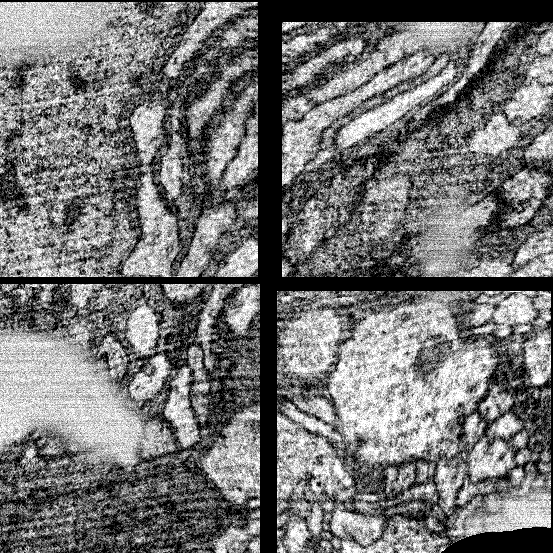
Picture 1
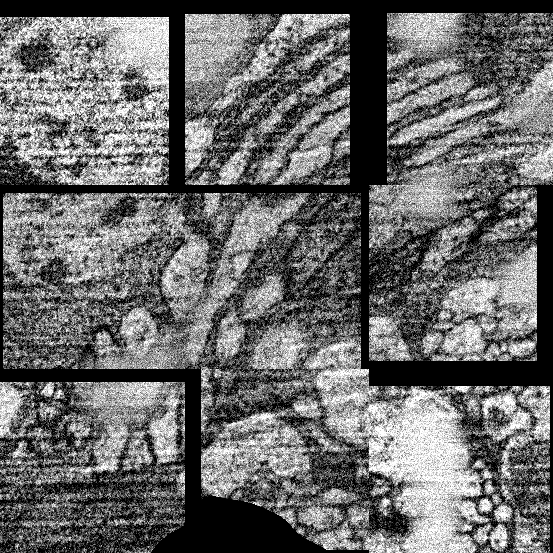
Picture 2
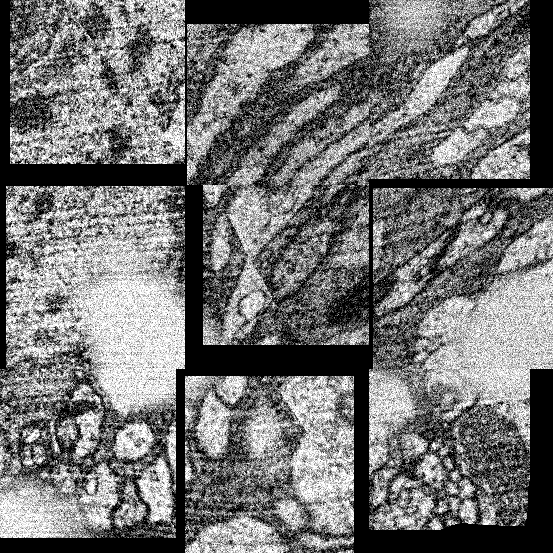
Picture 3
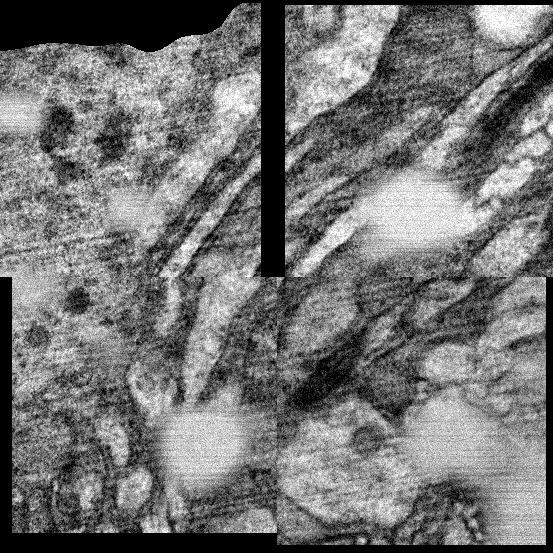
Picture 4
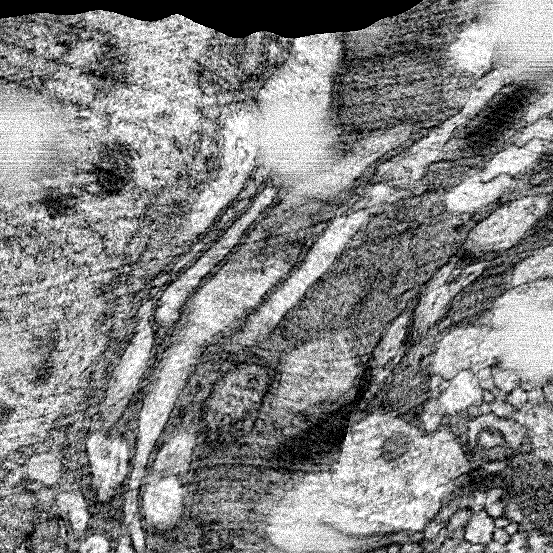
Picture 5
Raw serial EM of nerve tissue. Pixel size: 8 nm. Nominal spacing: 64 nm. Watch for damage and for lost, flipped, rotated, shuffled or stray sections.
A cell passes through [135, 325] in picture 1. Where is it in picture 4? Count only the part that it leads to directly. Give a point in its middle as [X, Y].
[112, 433]

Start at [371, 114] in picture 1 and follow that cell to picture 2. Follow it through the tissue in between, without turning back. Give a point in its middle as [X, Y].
[449, 117]

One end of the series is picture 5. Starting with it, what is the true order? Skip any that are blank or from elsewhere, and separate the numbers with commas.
5, 4, 3, 2, 1

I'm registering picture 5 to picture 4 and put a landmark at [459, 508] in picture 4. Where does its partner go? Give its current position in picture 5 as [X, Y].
[479, 497]

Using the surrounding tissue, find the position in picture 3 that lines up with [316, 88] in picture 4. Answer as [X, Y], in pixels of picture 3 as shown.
[337, 41]

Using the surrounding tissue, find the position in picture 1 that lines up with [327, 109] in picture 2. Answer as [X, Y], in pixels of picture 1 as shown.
[317, 107]

